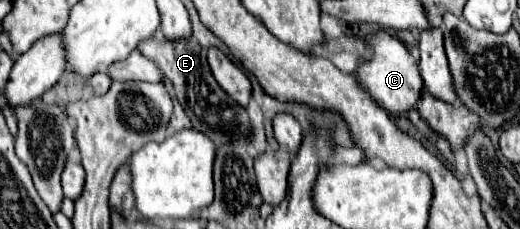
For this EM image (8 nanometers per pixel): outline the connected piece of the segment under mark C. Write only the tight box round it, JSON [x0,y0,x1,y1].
[357,31,423,115]

